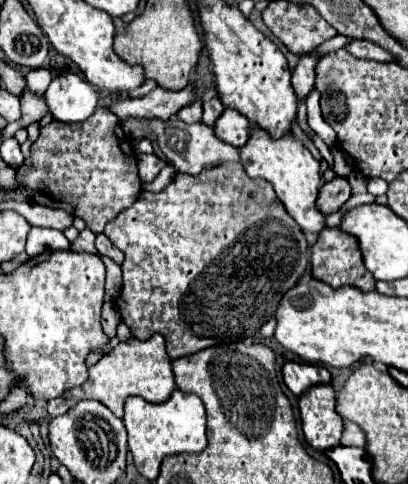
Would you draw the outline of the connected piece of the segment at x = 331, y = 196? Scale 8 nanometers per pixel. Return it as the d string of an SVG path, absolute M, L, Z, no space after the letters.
M335 177L333 181L325 183L321 187L321 193L317 195L317 209L321 209L321 213L331 215L335 211L341 209L341 205L351 197L351 187L347 183L345 177Z

